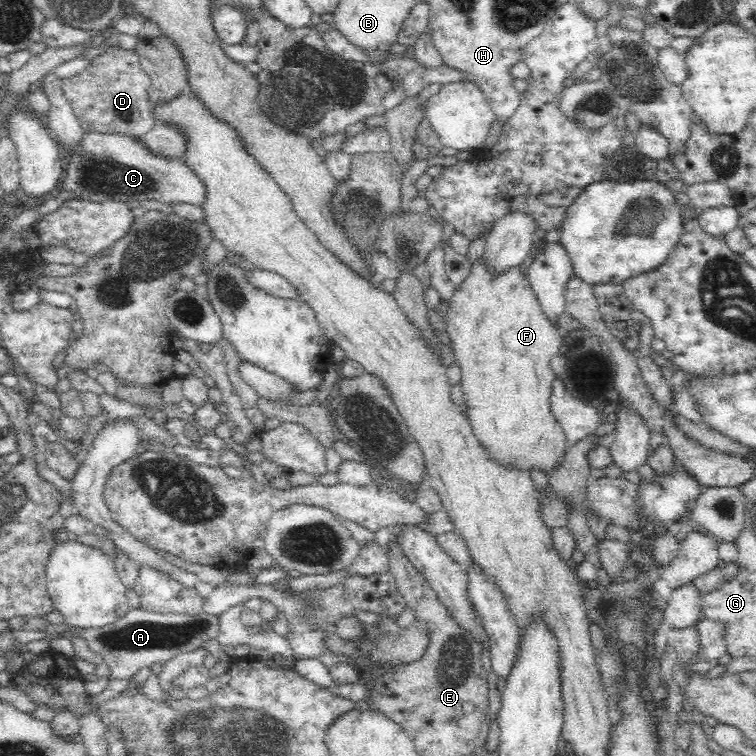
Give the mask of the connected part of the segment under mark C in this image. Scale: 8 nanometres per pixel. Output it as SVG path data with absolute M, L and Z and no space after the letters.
M86 132L82 146L69 157L64 180L63 190L90 201L156 200L171 207L178 204L202 207L209 193L206 184L184 161L155 155L142 141L124 134Z

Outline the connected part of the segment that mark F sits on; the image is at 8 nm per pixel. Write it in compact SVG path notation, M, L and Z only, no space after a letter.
M481 257L472 264L472 272L470 276L464 280L464 284L455 290L452 296L452 302L448 306L447 319L445 322L446 332L451 340L451 348L455 356L455 364L461 368L461 383L462 391L464 391L464 404L466 404L466 416L470 422L472 433L482 445L482 449L486 451L486 455L494 461L496 465L519 472L527 472L530 474L532 470L539 470L548 476L563 464L565 455L567 454L569 441L566 433L558 420L554 417L552 406L550 403L551 395L553 394L553 383L556 380L555 373L550 367L550 360L556 354L559 354L560 347L563 343L563 336L558 332L558 329L552 324L552 321L544 314L544 311L539 305L538 299L531 289L526 276L519 274L519 267L512 268L506 274L492 274L487 271L487 268L481 264Z

